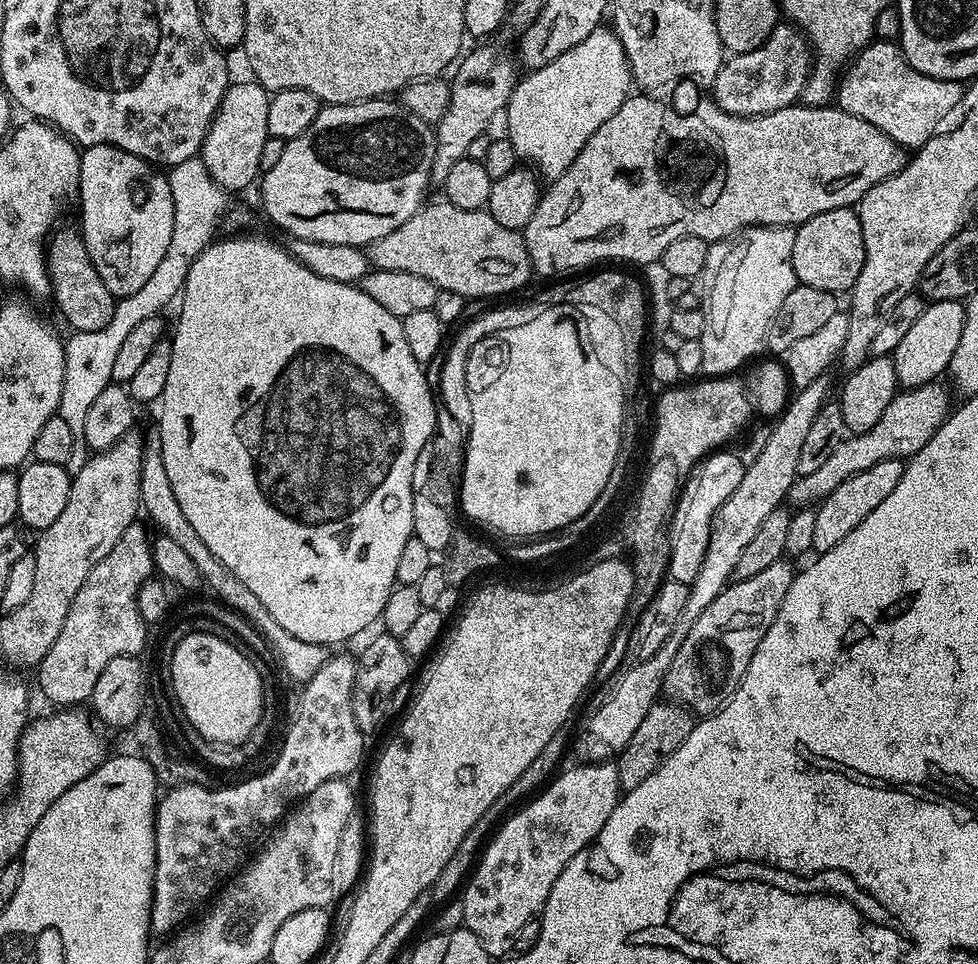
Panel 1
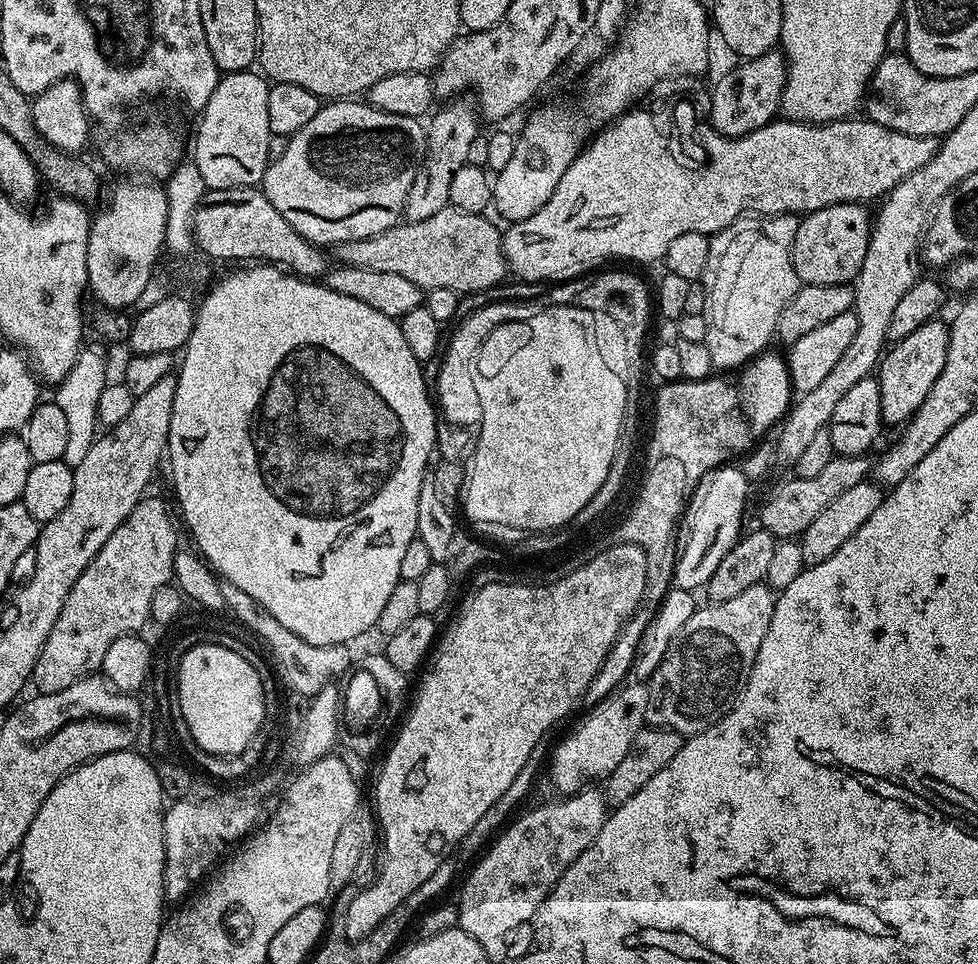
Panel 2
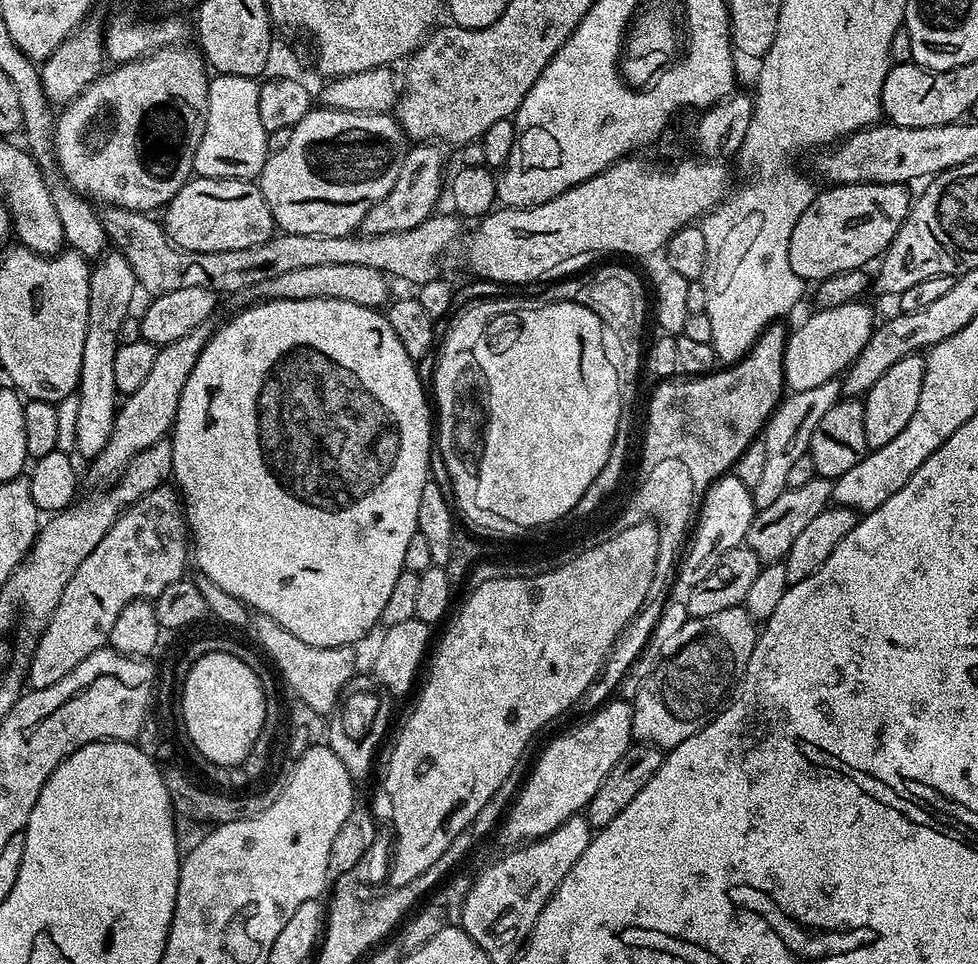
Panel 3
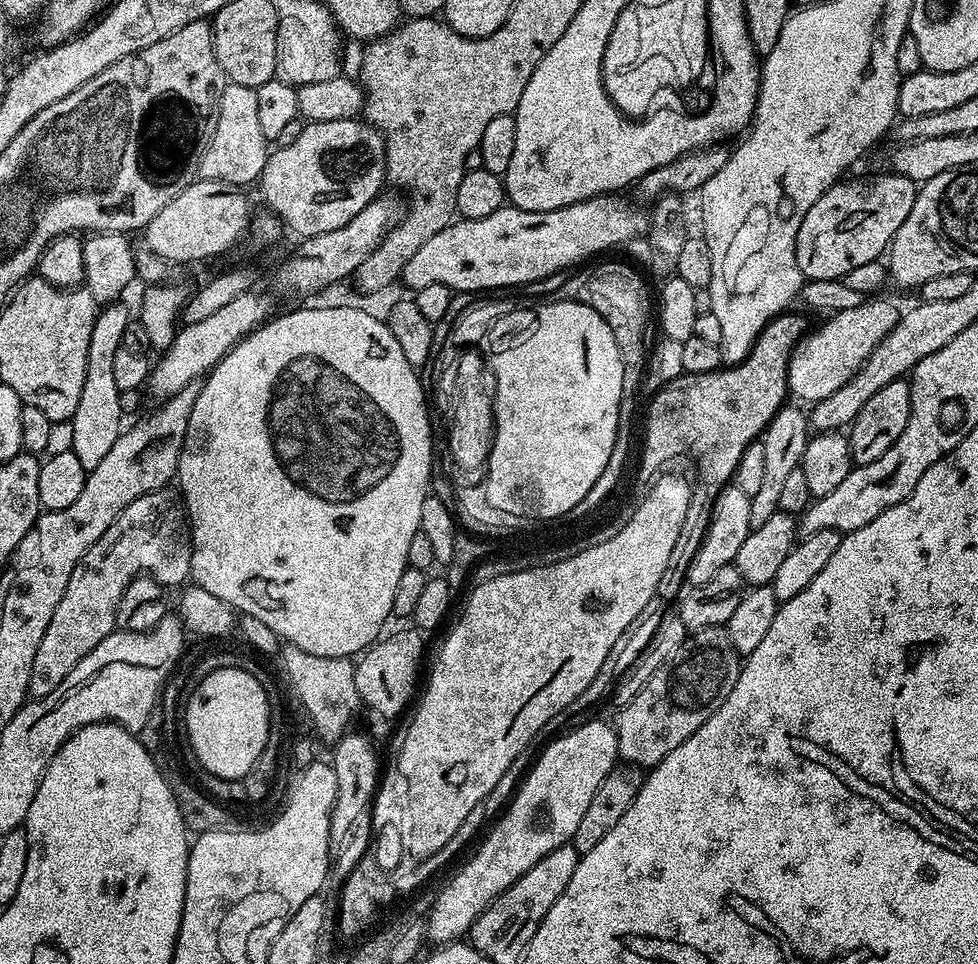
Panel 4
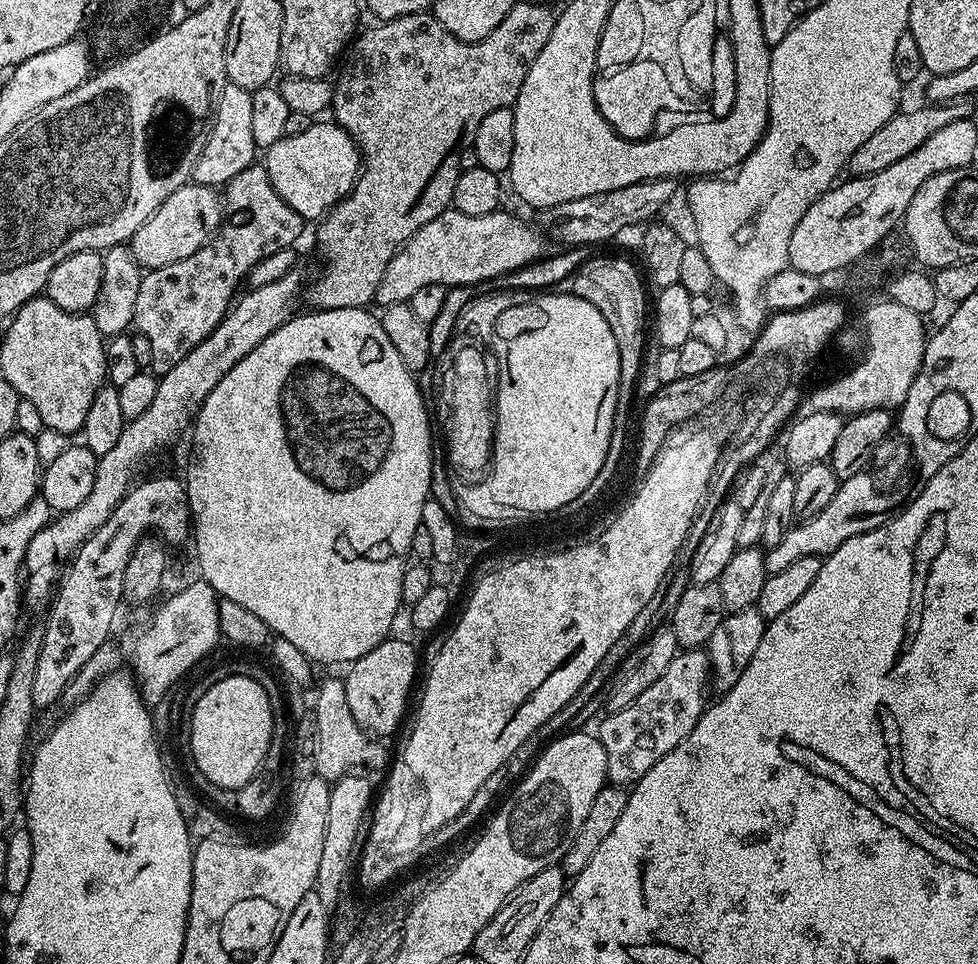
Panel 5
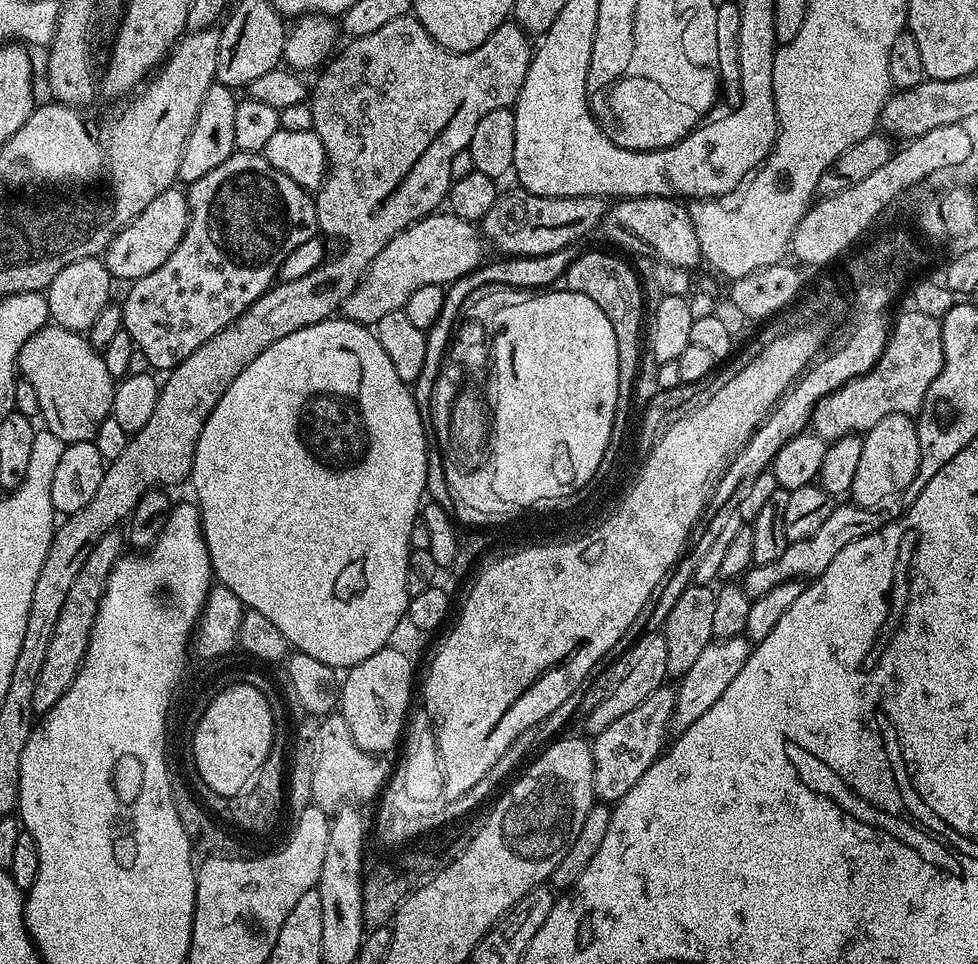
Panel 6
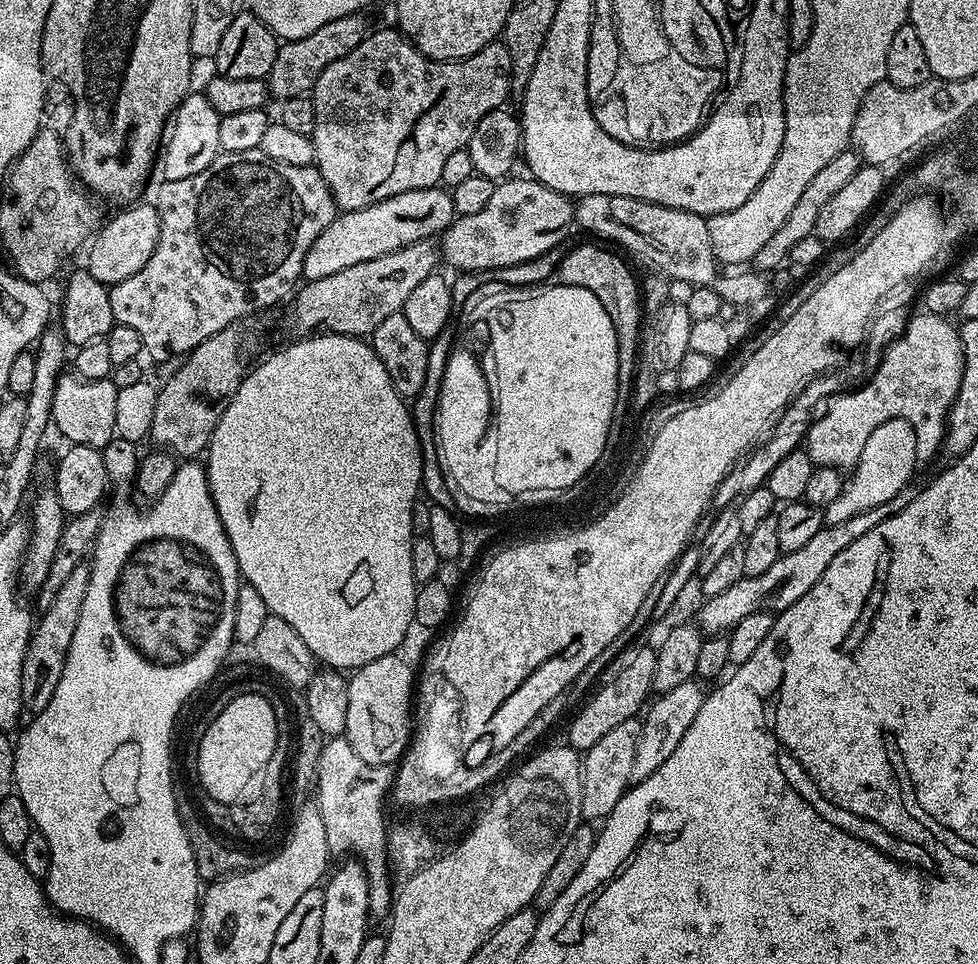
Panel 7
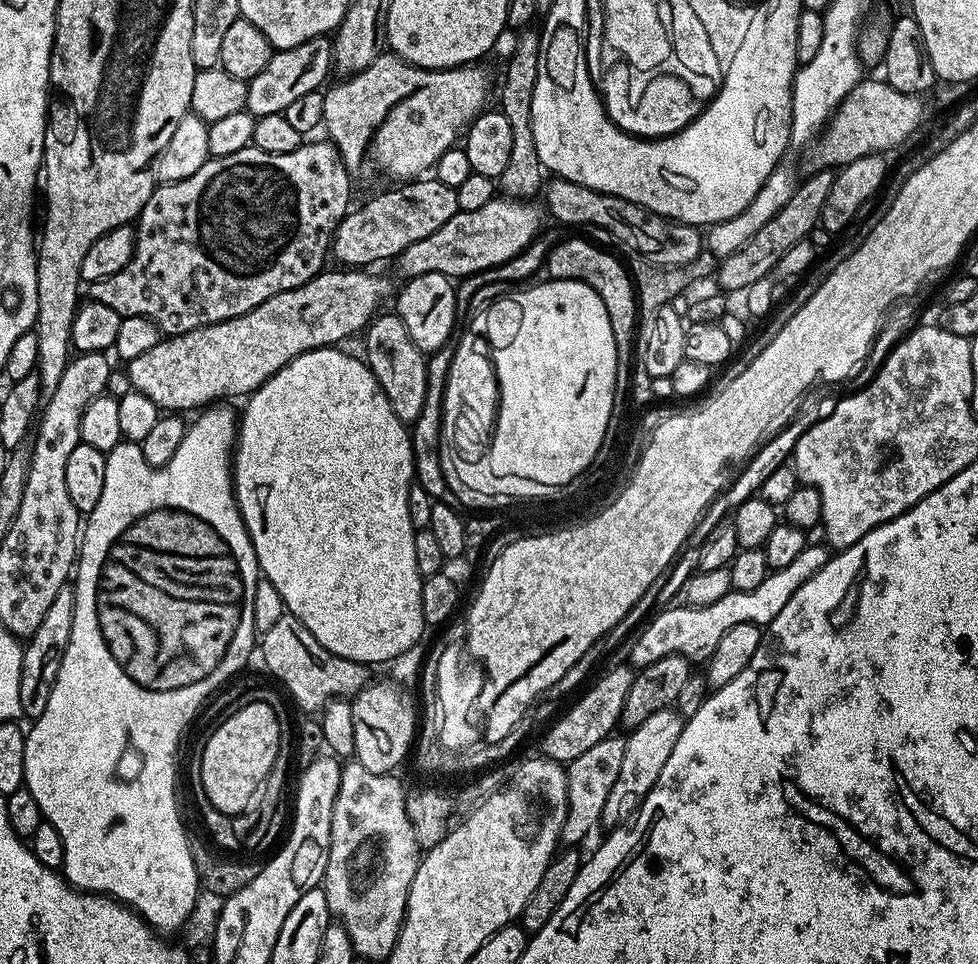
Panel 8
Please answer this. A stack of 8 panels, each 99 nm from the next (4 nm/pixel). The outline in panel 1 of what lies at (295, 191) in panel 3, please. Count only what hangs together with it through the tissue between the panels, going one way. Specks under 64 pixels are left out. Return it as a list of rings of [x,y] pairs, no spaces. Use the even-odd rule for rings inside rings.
[[[381,98],[378,100],[363,100],[357,104],[329,104],[321,107],[318,118],[314,118],[314,122],[306,129],[302,134],[298,134],[298,138],[287,141],[281,160],[268,172],[263,173],[262,179],[259,181],[258,189],[260,188],[260,200],[264,203],[264,212],[281,228],[284,232],[289,232],[289,237],[297,240],[309,240],[310,242],[342,242],[343,244],[354,244],[357,246],[367,246],[374,243],[378,238],[386,238],[386,234],[390,234],[392,230],[398,230],[398,226],[402,226],[402,222],[406,222],[412,215],[419,210],[419,208],[425,203],[426,197],[424,197],[424,191],[430,188],[432,184],[432,167],[436,161],[436,133],[433,125],[422,122],[422,118],[418,118],[409,108],[405,108],[403,103],[396,102],[388,98]]]

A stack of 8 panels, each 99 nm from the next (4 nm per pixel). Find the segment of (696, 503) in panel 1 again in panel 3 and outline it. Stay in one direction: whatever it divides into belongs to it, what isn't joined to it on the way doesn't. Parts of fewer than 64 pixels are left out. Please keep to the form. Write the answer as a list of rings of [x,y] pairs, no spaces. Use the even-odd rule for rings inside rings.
[[[725,474],[712,483],[704,493],[698,519],[690,536],[690,543],[683,553],[678,565],[679,583],[685,584],[685,589],[691,590],[698,586],[722,562],[722,554],[741,547],[748,539],[750,522],[755,518],[758,509],[752,501],[752,490],[744,485],[734,474]]]

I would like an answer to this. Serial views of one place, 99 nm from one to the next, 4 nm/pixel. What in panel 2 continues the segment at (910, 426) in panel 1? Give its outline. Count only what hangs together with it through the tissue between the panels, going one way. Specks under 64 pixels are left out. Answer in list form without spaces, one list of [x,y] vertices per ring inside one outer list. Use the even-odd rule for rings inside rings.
[[[833,455],[830,462],[814,478],[798,478],[793,475],[785,484],[780,484],[772,492],[772,497],[760,508],[759,527],[777,538],[799,538],[822,514],[826,502],[830,498],[838,498],[842,490],[850,490],[850,486],[858,486],[858,482],[869,479],[870,460],[867,455],[862,456],[838,456]]]

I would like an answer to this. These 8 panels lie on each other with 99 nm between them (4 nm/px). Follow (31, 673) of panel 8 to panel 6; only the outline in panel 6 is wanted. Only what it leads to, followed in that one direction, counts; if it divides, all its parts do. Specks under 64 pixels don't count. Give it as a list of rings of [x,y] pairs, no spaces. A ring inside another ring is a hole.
[[[119,531],[107,532],[90,550],[82,570],[78,570],[78,578],[70,585],[70,594],[66,594],[66,602],[62,605],[62,614],[58,614],[58,626],[54,626],[54,634],[50,637],[50,646],[46,650],[46,662],[42,662],[42,674],[38,674],[34,686],[34,702],[32,711],[36,714],[49,712],[66,694],[70,682],[78,674],[78,670],[84,661],[84,655],[88,649],[88,639],[94,626],[96,611],[100,605],[100,599],[104,593],[106,582],[110,578],[110,570],[120,559],[126,548],[126,540]]]

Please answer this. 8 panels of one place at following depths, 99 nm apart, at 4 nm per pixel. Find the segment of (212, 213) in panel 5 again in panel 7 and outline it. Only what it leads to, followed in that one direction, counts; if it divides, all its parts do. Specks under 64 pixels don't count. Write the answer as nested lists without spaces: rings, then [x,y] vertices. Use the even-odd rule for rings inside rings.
[[[136,202],[131,206],[119,209],[117,216],[109,215],[100,225],[100,231],[92,237],[87,245],[88,264],[86,270],[98,278],[98,282],[106,285],[117,284],[130,274],[138,274],[146,262],[150,262],[150,254],[154,254],[154,246],[158,246],[160,233],[160,215],[151,203]]]

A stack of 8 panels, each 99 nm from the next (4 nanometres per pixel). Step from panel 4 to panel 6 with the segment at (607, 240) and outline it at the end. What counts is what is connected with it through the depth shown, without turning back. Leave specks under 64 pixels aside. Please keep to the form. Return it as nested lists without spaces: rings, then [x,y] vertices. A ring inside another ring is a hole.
[[[437,210],[431,216],[424,216],[421,220],[416,220],[409,228],[403,228],[370,262],[370,266],[364,271],[364,277],[360,284],[344,299],[342,312],[345,317],[359,324],[374,326],[378,318],[383,318],[385,314],[398,312],[403,309],[404,304],[418,290],[418,286],[427,284],[443,284],[445,286],[452,283],[453,280],[462,278],[467,272],[472,272],[480,267],[485,259],[484,248],[486,241],[482,235],[481,229],[471,220],[463,220],[452,215],[448,210]]]

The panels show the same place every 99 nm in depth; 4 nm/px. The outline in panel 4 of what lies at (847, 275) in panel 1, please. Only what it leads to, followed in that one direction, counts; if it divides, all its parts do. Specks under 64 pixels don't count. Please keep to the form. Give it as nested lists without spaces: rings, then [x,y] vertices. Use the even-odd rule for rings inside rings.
[[[885,172],[885,176],[837,182],[806,210],[796,239],[798,270],[805,281],[839,280],[850,274],[850,270],[866,266],[866,262],[877,262],[887,253],[895,232],[914,205],[918,184],[897,172]]]

